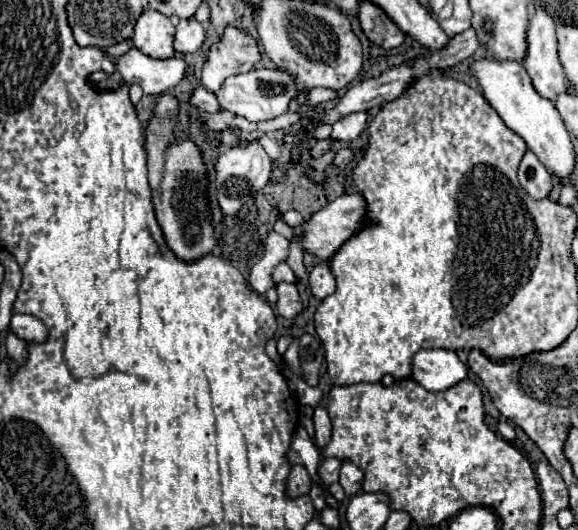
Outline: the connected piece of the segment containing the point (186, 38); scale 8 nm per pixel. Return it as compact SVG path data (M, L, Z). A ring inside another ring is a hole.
M195 18L181 20L175 28L175 38L173 38L173 48L179 54L185 52L197 52L205 40L205 30Z

